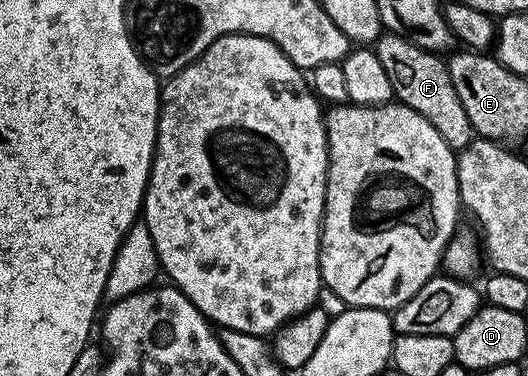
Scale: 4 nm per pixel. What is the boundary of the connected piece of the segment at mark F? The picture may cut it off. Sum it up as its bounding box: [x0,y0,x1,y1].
[375,33,475,153]

